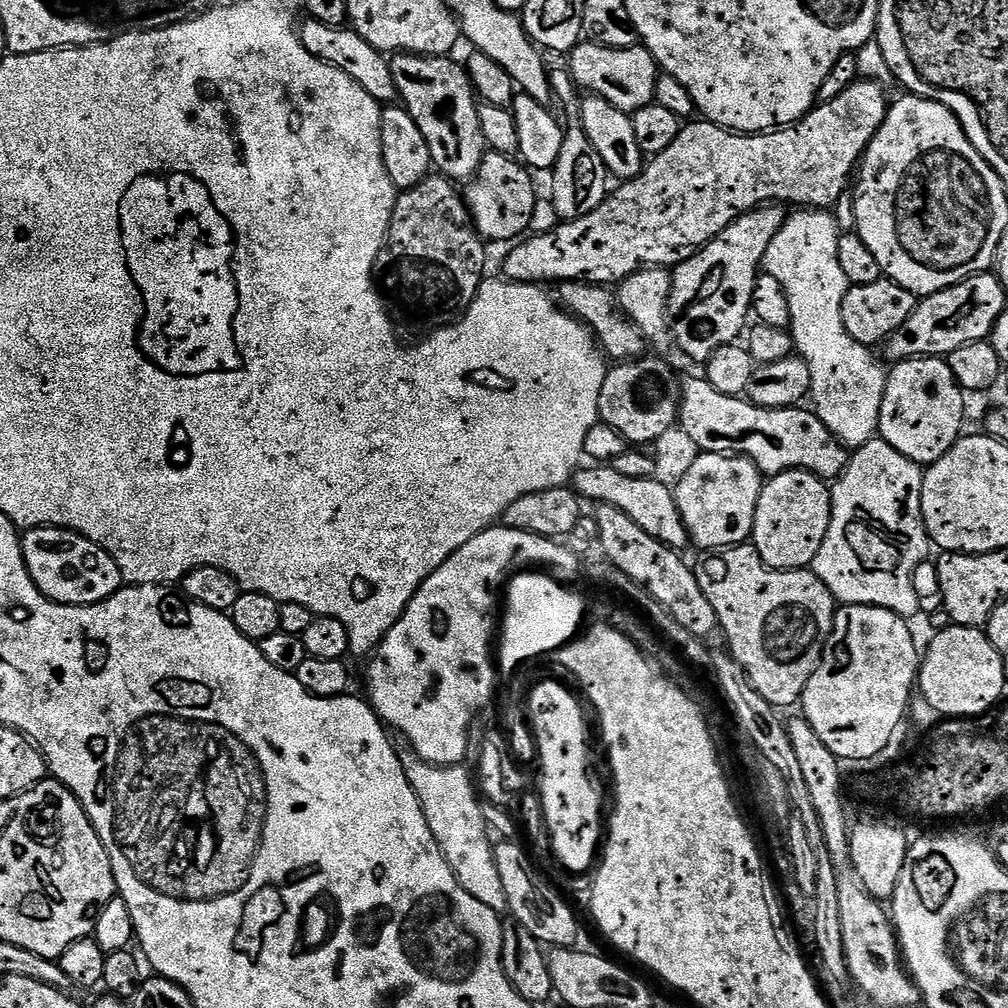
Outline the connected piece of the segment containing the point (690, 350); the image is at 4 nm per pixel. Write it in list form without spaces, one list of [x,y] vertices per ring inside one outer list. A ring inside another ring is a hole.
[[[779,203],[765,204],[753,212],[742,214],[734,222],[730,222],[730,226],[722,230],[722,234],[715,236],[689,260],[676,265],[672,272],[672,293],[668,299],[670,336],[674,344],[676,340],[677,346],[690,359],[706,362],[716,350],[727,344],[737,343],[745,335],[749,327],[748,316],[750,320],[752,312],[756,278],[761,275],[766,250],[770,250],[770,242],[774,242],[778,230],[782,230],[782,226],[786,223],[786,216],[780,208],[783,207]]]

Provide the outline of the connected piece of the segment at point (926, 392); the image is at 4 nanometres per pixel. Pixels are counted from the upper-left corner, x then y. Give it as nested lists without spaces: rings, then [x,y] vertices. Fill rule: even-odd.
[[[919,356],[917,360],[901,360],[891,365],[888,372],[888,381],[886,382],[886,394],[882,398],[882,414],[880,415],[880,431],[879,439],[885,440],[890,446],[894,446],[894,450],[898,450],[898,454],[906,454],[906,458],[910,458],[914,463],[927,466],[938,462],[938,458],[942,458],[946,453],[956,445],[957,440],[961,439],[964,428],[964,399],[966,393],[961,388],[959,382],[954,378],[954,374],[950,370],[947,359],[937,358],[935,356]]]

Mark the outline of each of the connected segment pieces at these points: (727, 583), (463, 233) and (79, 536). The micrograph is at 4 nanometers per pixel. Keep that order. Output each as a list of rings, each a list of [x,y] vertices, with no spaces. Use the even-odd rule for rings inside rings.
[[[748,542],[735,544],[733,548],[708,550],[701,556],[704,557],[694,564],[698,586],[702,586],[702,594],[706,594],[710,606],[714,606],[719,631],[728,638],[727,651],[742,666],[748,681],[752,683],[752,689],[760,695],[765,705],[773,704],[776,708],[799,705],[828,646],[838,611],[836,597],[830,594],[827,586],[811,570],[768,567],[755,547]]]
[[[429,174],[425,180],[418,182],[418,186],[405,188],[397,195],[388,238],[384,249],[380,251],[380,257],[376,259],[374,279],[379,291],[386,297],[386,307],[393,321],[401,329],[413,328],[416,332],[424,332],[420,334],[431,334],[456,323],[476,301],[480,283],[486,278],[486,244],[472,223],[461,189],[459,192],[456,188],[459,187],[447,176]]]
[[[29,528],[20,541],[24,551],[24,561],[30,578],[55,604],[97,604],[110,598],[122,587],[120,571],[114,558],[102,546],[90,542],[81,532],[71,532],[69,528]]]

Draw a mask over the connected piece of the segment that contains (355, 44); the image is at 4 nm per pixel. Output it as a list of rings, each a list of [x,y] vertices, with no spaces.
[[[311,18],[305,19],[305,21],[305,24],[303,21],[302,27],[299,29],[300,40],[306,46],[306,50],[310,50],[310,54],[314,54],[314,58],[327,64],[333,64],[335,68],[340,68],[342,74],[354,78],[354,82],[358,82],[358,86],[362,86],[362,90],[366,90],[366,94],[370,94],[377,102],[392,102],[397,99],[392,65],[385,53],[370,46],[370,42],[366,42],[366,38],[362,38],[351,27],[326,26]]]

